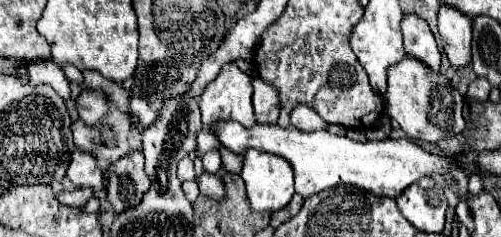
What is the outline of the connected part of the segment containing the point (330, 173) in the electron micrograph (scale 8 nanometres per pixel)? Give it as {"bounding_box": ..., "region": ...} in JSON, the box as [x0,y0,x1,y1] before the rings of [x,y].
{"bounding_box":[210,120,456,198],"region":[[[218,120],[212,124],[210,132],[218,138],[220,146],[226,150],[232,150],[234,154],[242,156],[246,150],[256,148],[262,152],[278,154],[294,168],[296,176],[296,192],[302,198],[308,198],[312,194],[318,194],[326,188],[334,188],[340,184],[358,186],[362,190],[372,192],[374,196],[400,196],[400,192],[416,182],[422,176],[442,176],[450,170],[452,160],[456,164],[456,158],[436,156],[420,148],[416,142],[406,138],[386,138],[378,142],[356,142],[346,136],[334,136],[326,130],[320,132],[302,132],[294,126],[280,128],[276,126],[262,126],[256,124],[252,128],[244,128],[242,124],[234,120]]]}

